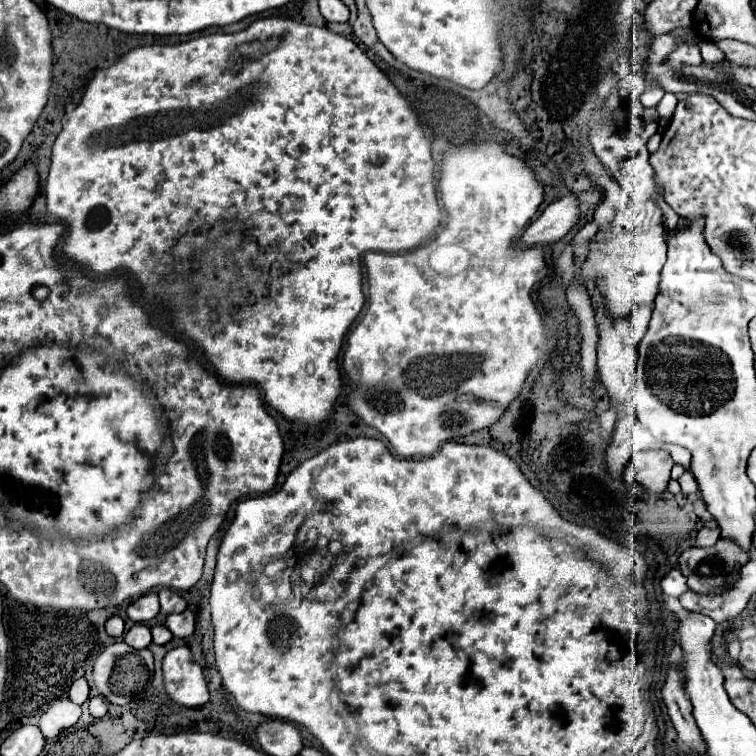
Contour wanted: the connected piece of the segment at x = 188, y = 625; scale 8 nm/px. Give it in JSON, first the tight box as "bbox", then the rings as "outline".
{"bbox":[165,609,195,637],"outline":[[[189,609],[183,613],[171,613],[167,615],[165,625],[175,637],[189,637],[193,635],[193,629],[195,629],[195,615]]]}

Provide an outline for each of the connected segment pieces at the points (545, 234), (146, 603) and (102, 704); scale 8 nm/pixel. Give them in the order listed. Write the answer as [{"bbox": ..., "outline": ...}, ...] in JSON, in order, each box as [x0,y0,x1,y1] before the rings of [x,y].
[{"bbox":[521,195,581,247],"outline":[[[575,195],[561,197],[547,205],[539,219],[535,219],[521,237],[521,247],[525,245],[551,245],[563,239],[581,219],[579,199]]]},{"bbox":[127,593,159,623],"outline":[[[147,593],[147,595],[139,597],[139,599],[135,599],[135,601],[127,607],[127,615],[129,615],[129,619],[135,621],[135,623],[151,621],[157,613],[159,613],[157,593]]]},{"bbox":[89,695,107,719],"outline":[[[101,695],[89,699],[89,713],[91,713],[95,719],[101,719],[101,717],[107,713],[107,701],[105,701]]]}]

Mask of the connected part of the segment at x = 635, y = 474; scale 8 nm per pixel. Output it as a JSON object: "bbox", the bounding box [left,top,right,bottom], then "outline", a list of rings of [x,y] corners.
{"bbox":[627,449,673,491],"outline":[[[645,449],[637,451],[631,457],[631,463],[627,467],[627,479],[637,481],[645,491],[665,491],[667,481],[671,477],[673,459],[663,449]]]}

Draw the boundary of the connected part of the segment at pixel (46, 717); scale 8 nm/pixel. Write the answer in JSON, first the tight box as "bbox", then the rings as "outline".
{"bbox":[39,699,81,739],"outline":[[[59,699],[41,715],[39,729],[43,731],[43,735],[47,739],[51,739],[51,737],[59,735],[63,729],[73,727],[79,717],[81,717],[79,705],[71,703],[69,699]]]}

